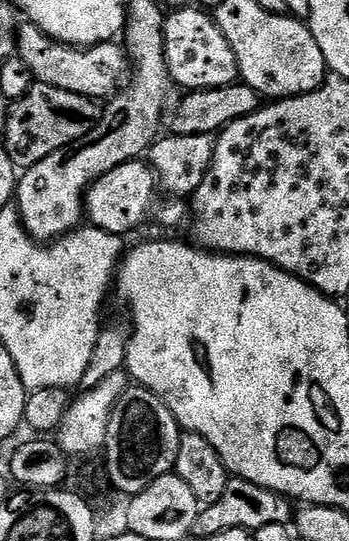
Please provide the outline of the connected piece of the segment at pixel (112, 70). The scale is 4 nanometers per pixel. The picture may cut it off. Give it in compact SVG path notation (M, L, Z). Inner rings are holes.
M33 24L19 25L16 31L16 54L30 69L30 77L35 83L43 82L52 88L64 88L64 92L76 92L95 100L109 99L131 69L125 45L117 41L101 42L98 46L85 48L67 46L65 42L50 38Z

